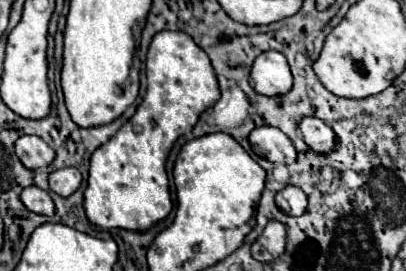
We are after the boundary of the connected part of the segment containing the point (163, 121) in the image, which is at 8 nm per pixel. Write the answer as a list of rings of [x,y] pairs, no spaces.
[[[160,31],[154,35],[146,57],[146,79],[146,94],[130,119],[131,122],[140,122],[142,131],[136,133],[132,123],[124,123],[118,133],[110,137],[110,141],[100,145],[92,153],[90,159],[88,187],[84,191],[84,209],[90,223],[104,229],[120,227],[128,231],[144,231],[154,223],[162,221],[172,211],[168,177],[164,169],[166,157],[172,149],[172,143],[180,135],[192,131],[198,115],[220,97],[218,81],[208,55],[192,41],[192,37],[182,31]]]

